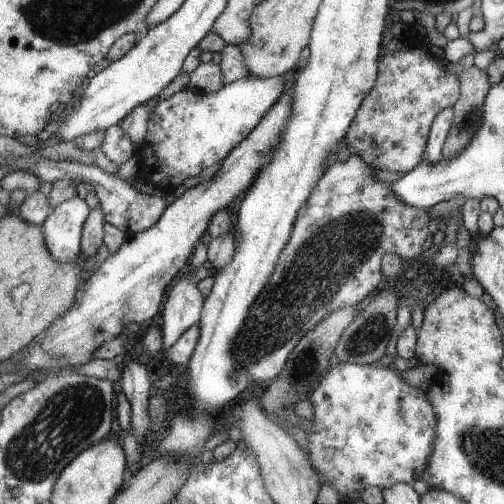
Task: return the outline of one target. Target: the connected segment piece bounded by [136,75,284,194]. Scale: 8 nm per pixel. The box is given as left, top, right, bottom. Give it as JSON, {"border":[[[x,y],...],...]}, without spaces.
{"border":[[[248,75],[240,80],[224,85],[217,92],[205,94],[201,90],[185,88],[175,93],[168,100],[160,101],[154,113],[149,116],[147,135],[137,150],[140,158],[139,172],[136,177],[146,182],[148,189],[164,193],[188,178],[198,177],[206,167],[220,163],[242,140],[253,132],[261,122],[261,118],[269,112],[272,104],[277,102],[284,90],[284,80],[281,76],[262,79]]]}

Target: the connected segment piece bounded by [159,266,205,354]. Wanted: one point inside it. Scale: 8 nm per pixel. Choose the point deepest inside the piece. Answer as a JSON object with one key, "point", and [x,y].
{"point":[183,308]}

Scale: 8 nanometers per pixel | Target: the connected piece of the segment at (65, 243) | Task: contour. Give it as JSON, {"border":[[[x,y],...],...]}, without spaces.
{"border":[[[77,194],[61,204],[45,222],[48,247],[58,262],[74,263],[83,259],[85,224],[93,209]]]}

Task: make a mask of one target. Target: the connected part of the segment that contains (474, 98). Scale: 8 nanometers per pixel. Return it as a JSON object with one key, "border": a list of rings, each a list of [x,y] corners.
{"border":[[[476,65],[458,74],[461,78],[461,98],[452,105],[454,116],[442,147],[442,159],[455,158],[468,146],[483,119],[483,104],[490,90],[486,71]]]}

